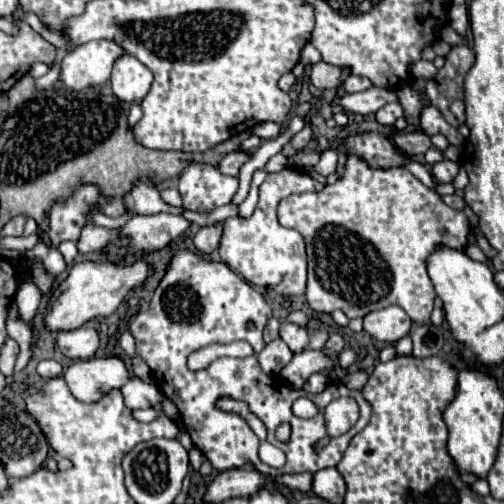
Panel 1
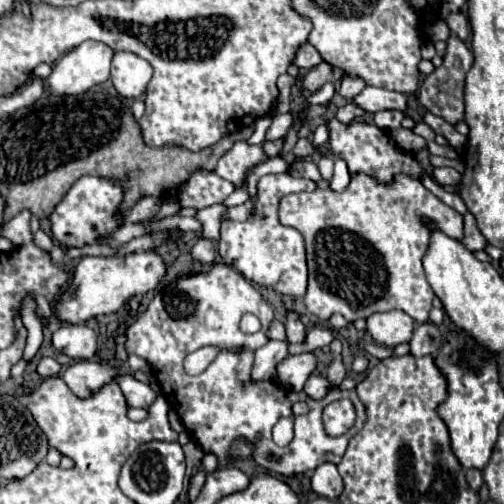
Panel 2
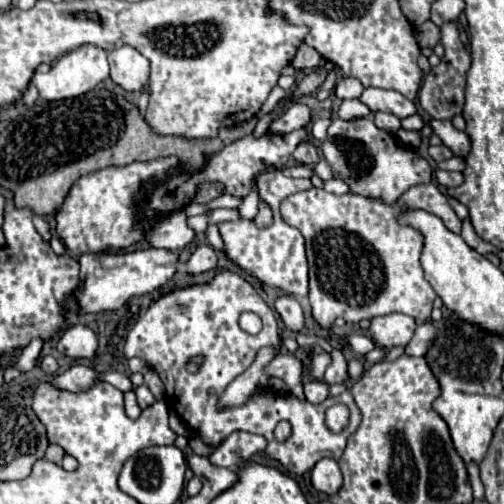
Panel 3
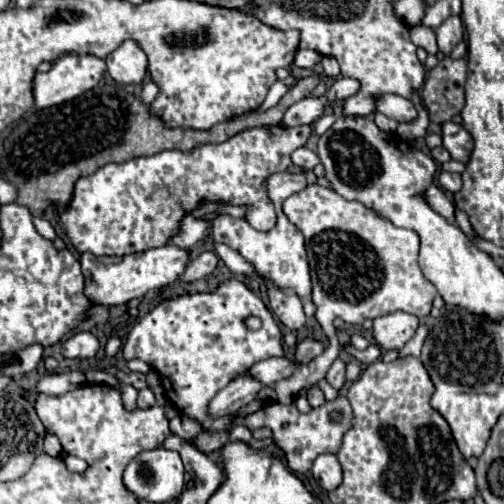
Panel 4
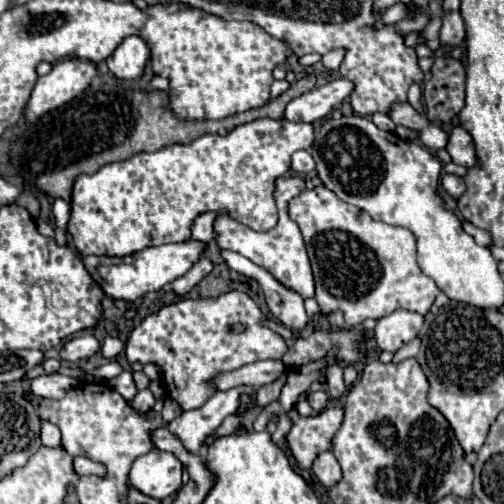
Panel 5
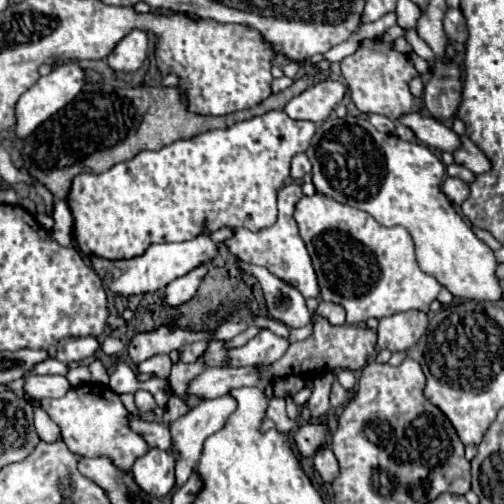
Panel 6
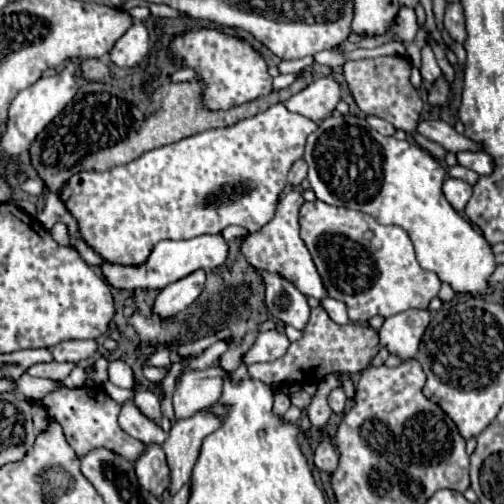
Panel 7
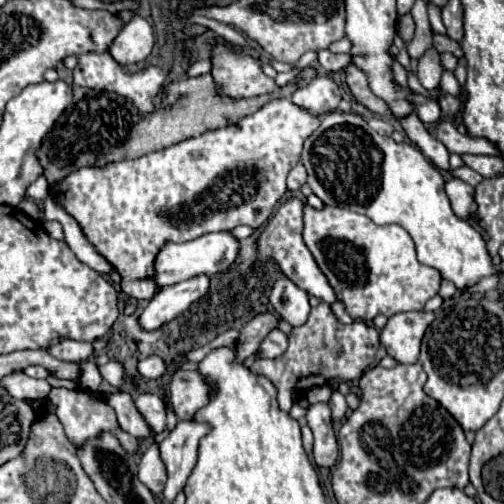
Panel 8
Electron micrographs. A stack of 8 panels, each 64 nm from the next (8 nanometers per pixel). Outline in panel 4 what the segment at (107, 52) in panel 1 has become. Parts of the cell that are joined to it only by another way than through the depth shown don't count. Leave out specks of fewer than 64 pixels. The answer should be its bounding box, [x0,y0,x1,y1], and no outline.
[34,54,106,110]

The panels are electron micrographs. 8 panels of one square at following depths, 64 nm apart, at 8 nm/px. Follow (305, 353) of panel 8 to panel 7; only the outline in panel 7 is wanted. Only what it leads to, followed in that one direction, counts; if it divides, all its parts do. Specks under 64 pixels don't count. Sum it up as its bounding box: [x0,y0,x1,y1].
[248,306,378,416]

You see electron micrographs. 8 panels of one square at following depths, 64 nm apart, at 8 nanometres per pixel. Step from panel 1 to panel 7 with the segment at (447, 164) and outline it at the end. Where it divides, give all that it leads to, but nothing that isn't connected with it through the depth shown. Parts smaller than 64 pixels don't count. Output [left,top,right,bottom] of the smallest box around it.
[444,178,472,212]

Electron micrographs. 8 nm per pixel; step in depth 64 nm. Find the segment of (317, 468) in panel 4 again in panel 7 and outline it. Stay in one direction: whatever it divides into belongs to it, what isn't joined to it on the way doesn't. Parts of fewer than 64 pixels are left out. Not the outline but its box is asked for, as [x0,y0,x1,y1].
[314,438,338,474]

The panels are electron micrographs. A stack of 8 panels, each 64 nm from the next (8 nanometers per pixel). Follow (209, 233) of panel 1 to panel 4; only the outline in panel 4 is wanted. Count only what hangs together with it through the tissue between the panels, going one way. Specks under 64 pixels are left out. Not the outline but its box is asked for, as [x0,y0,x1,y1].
[182,252,218,282]

